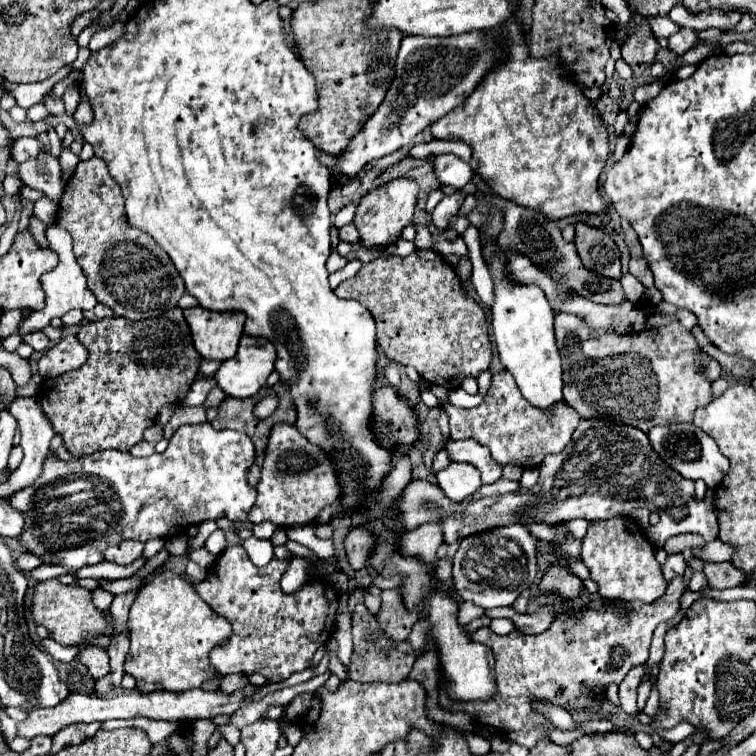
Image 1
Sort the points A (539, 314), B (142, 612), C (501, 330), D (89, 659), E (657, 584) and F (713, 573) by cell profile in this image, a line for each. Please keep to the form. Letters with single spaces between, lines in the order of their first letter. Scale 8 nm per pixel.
A C
B
D
E
F

